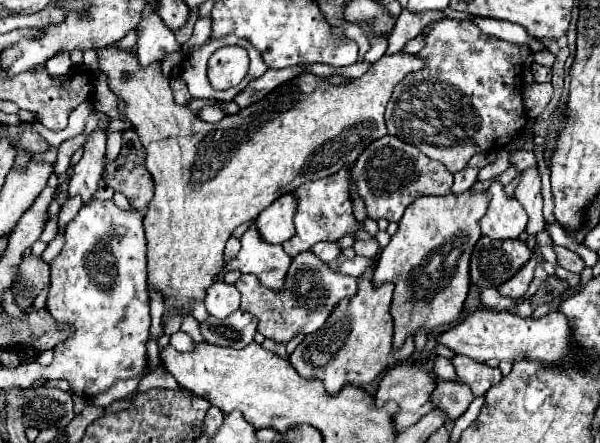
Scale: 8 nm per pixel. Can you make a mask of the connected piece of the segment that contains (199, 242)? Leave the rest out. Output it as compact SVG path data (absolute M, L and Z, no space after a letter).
M114 46L98 50L98 56L100 70L110 78L110 88L116 92L116 96L126 100L126 116L134 124L134 130L146 148L146 168L154 176L154 198L144 216L148 240L148 284L160 290L166 298L172 296L176 300L168 302L168 308L174 312L164 326L166 334L180 330L176 306L188 310L188 298L202 300L206 286L224 270L222 254L234 228L254 220L266 206L270 206L270 202L286 192L292 192L302 182L326 178L342 168L350 168L370 142L388 134L384 126L384 106L388 104L394 86L406 74L418 72L426 64L426 60L400 50L396 54L384 54L362 78L342 84L332 84L326 78L302 72L290 82L272 90L260 102L242 108L238 114L230 114L220 122L206 124L188 108L174 102L168 78L164 78L160 72L160 64L142 70L136 56L120 52Z

